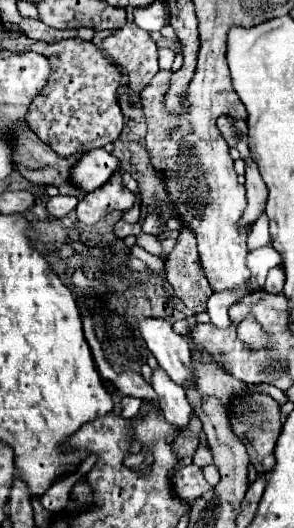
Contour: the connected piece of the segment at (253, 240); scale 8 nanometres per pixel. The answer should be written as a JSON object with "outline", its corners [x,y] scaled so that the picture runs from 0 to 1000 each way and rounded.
{"outline":[[[888,405],[888,413],[861,424],[861,432],[847,439],[840,470],[847,473],[867,473],[867,470],[888,470],[888,466],[908,466],[915,458],[922,458],[922,447],[915,447],[915,417],[901,413],[901,405]]]}

